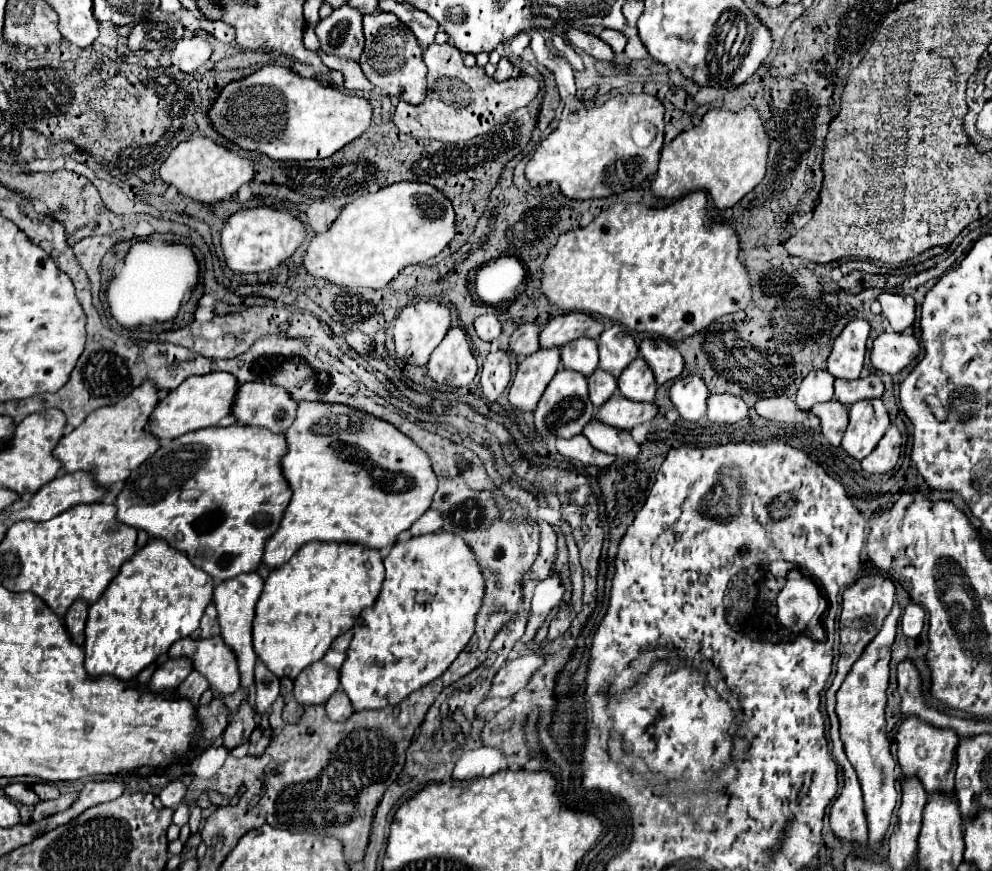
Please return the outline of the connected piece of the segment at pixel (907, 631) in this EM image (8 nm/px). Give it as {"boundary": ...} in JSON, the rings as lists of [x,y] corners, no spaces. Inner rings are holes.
{"boundary":[[[910,603],[904,610],[901,617],[901,628],[905,636],[916,638],[920,635],[924,626],[926,612],[921,605]]]}

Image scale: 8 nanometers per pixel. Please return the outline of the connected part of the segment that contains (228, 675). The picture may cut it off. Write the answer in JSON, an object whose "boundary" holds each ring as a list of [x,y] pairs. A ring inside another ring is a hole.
{"boundary":[[[184,637],[168,649],[170,659],[192,659],[192,669],[200,671],[210,683],[212,691],[220,695],[232,695],[240,687],[240,675],[236,657],[224,645],[222,637],[214,639],[192,639]]]}

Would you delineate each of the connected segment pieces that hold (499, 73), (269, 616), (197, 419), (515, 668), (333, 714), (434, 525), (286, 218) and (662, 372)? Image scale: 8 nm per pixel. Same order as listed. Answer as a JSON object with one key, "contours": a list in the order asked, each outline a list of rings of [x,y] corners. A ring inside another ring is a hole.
{"contours":[[[[502,57],[500,63],[498,63],[498,69],[496,69],[496,73],[494,73],[494,79],[496,79],[496,81],[502,81],[502,79],[510,79],[512,75],[514,75],[512,63],[510,63],[506,57]]],[[[316,541],[316,543],[306,543],[304,547],[300,547],[300,551],[296,551],[296,555],[294,555],[288,563],[284,563],[282,567],[272,569],[270,575],[268,575],[268,579],[266,579],[266,583],[264,583],[262,595],[260,595],[260,599],[258,599],[258,603],[256,603],[254,629],[252,629],[252,635],[254,635],[254,651],[256,651],[258,659],[260,659],[276,677],[280,677],[280,679],[282,679],[282,677],[296,679],[296,675],[298,675],[304,667],[308,667],[308,665],[312,665],[312,663],[316,663],[316,661],[320,661],[320,659],[324,657],[324,653],[330,649],[330,643],[332,643],[340,633],[344,633],[344,631],[348,631],[348,629],[352,627],[356,615],[358,615],[364,607],[370,607],[370,605],[376,601],[376,597],[378,597],[378,593],[380,593],[382,581],[384,581],[384,565],[382,565],[382,557],[380,557],[380,553],[378,553],[376,549],[368,549],[368,547],[352,545],[352,543],[320,543],[320,541]]],[[[206,373],[206,375],[192,375],[184,379],[184,383],[172,391],[168,391],[152,411],[146,429],[150,435],[158,439],[174,439],[194,429],[204,429],[218,425],[222,417],[230,413],[232,399],[236,395],[238,381],[230,373]]],[[[536,653],[504,663],[504,667],[500,667],[500,671],[494,675],[492,687],[486,695],[486,699],[490,699],[490,697],[512,697],[516,691],[520,691],[528,683],[530,675],[540,665],[542,665],[542,659]]],[[[336,691],[328,703],[326,703],[326,713],[332,721],[346,721],[354,711],[350,699],[344,695],[344,691]]],[[[428,509],[412,527],[410,527],[410,533],[412,535],[424,535],[424,533],[434,533],[442,527],[442,515],[438,511],[432,511]]],[[[268,207],[242,209],[224,221],[220,231],[220,247],[226,257],[226,267],[234,273],[262,273],[286,261],[304,239],[304,225],[288,211],[274,211]]],[[[642,339],[640,343],[640,357],[648,363],[648,367],[654,373],[654,379],[658,385],[664,385],[666,381],[680,375],[684,369],[682,355],[668,345],[664,339]]]]}

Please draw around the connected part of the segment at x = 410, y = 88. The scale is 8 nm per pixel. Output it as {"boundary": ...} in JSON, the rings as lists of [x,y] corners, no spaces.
{"boundary":[[[374,11],[364,15],[364,35],[366,47],[360,59],[360,67],[366,79],[400,101],[420,105],[426,99],[426,65],[422,61],[422,49],[412,31],[402,21],[398,21],[396,15]]]}

